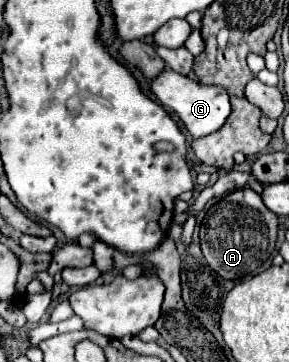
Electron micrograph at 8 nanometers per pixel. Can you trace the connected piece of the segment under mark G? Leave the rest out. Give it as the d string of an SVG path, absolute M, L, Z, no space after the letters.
M165 68L151 82L151 92L159 100L161 106L165 106L173 114L177 114L177 118L183 122L185 130L193 138L201 138L201 136L207 136L207 134L219 130L225 124L225 120L227 120L227 116L231 112L229 96L227 96L227 92L221 86L205 86L205 84L199 84L199 82L191 80L189 76L183 76L179 72L171 70L171 68Z

